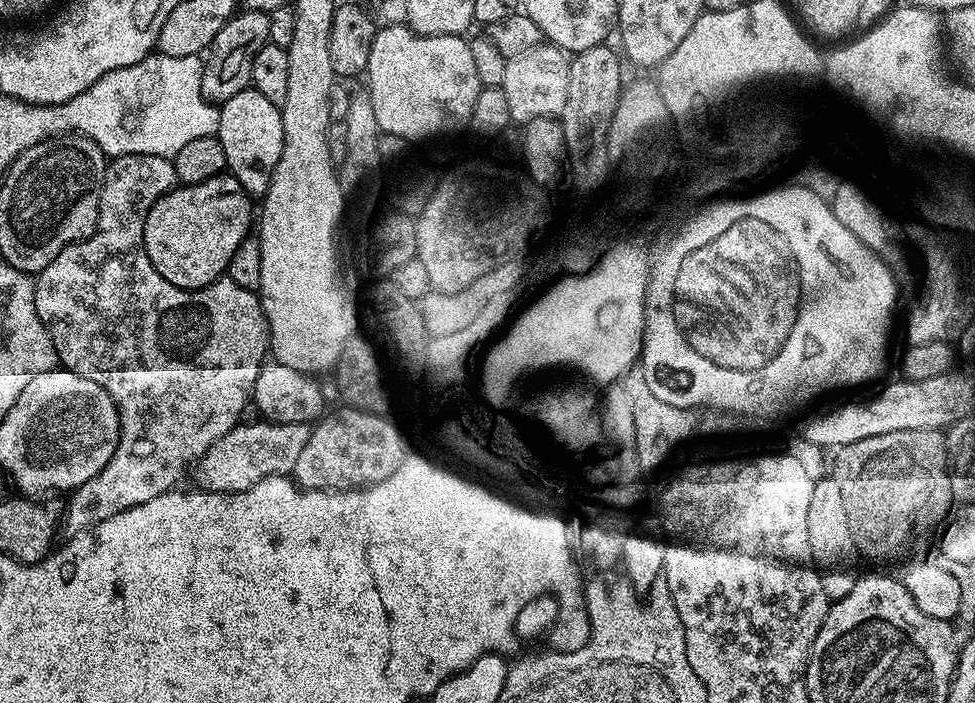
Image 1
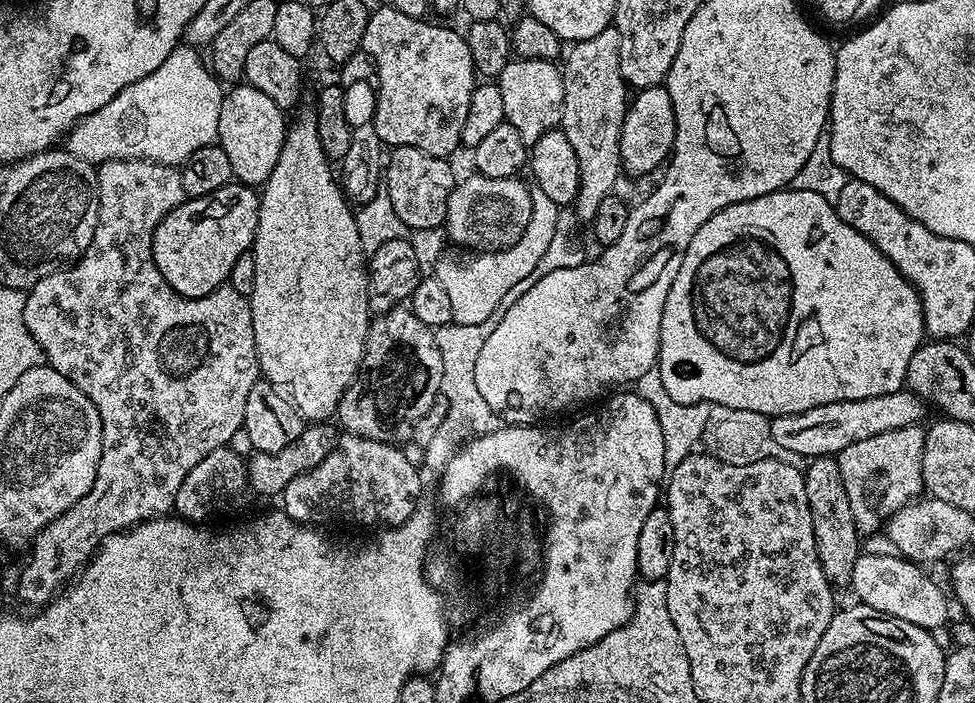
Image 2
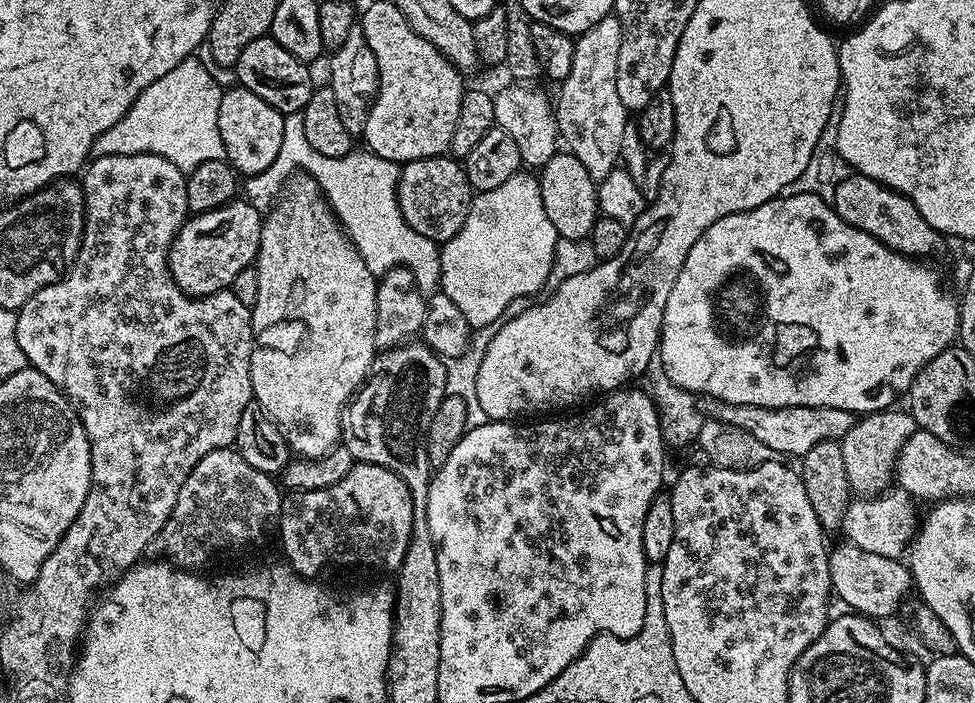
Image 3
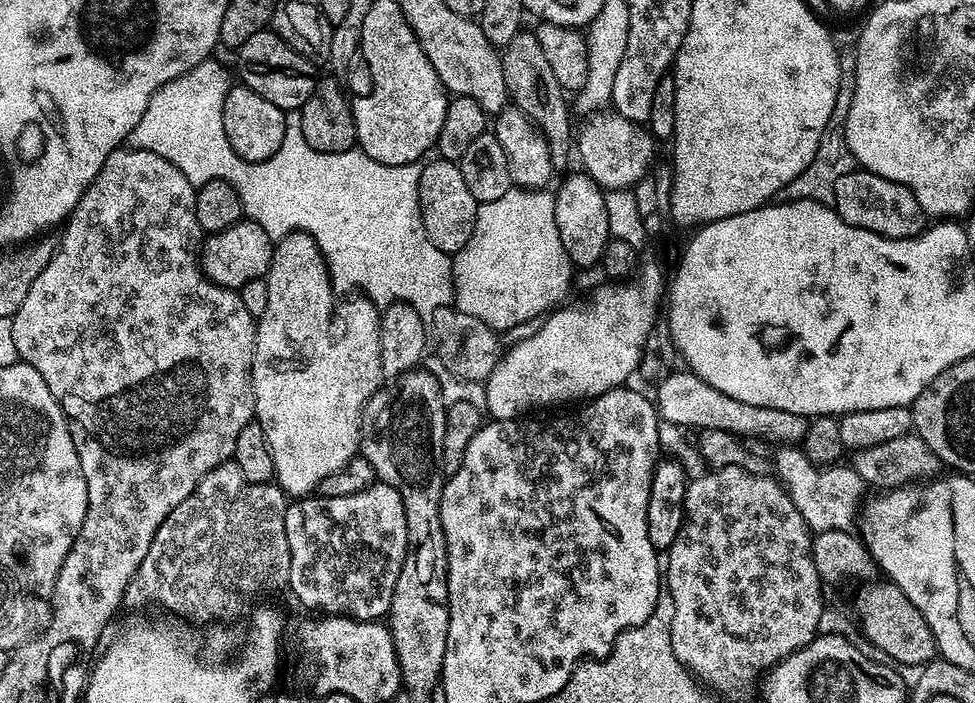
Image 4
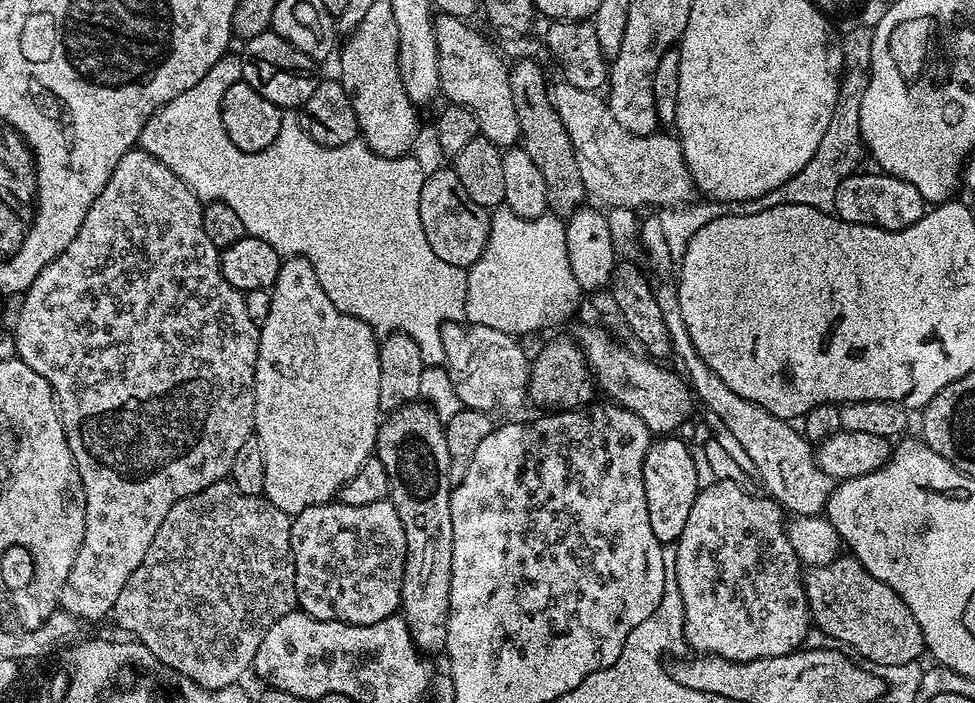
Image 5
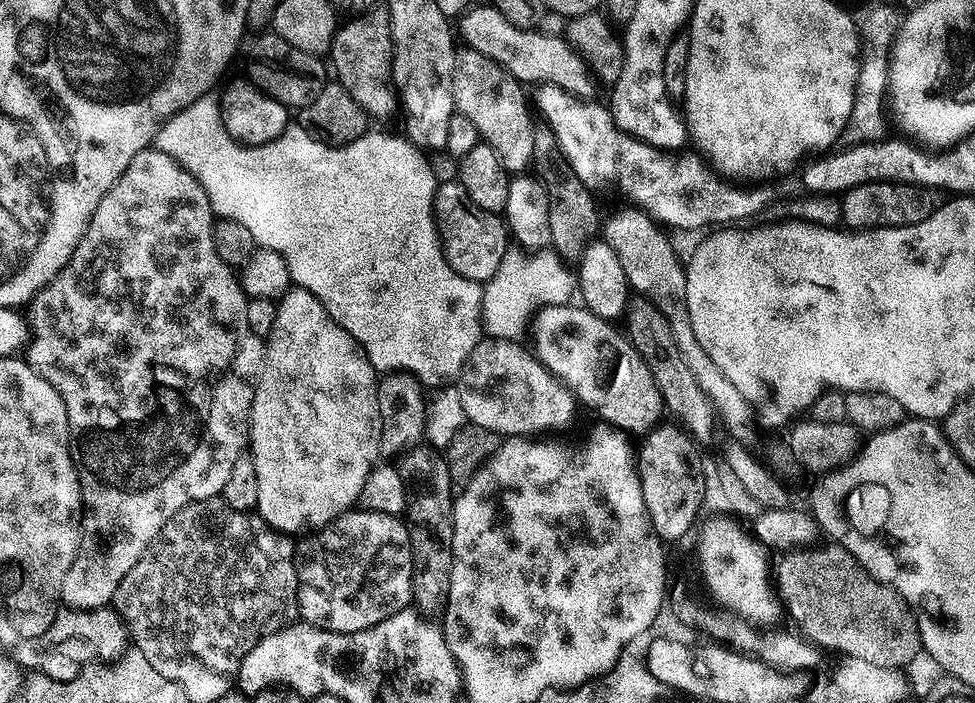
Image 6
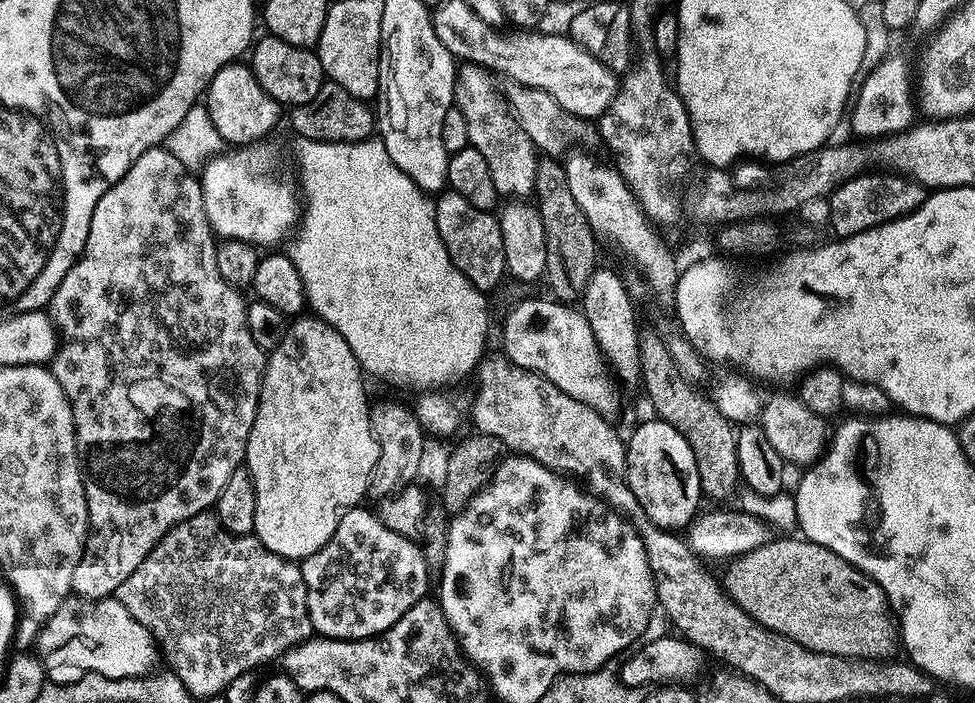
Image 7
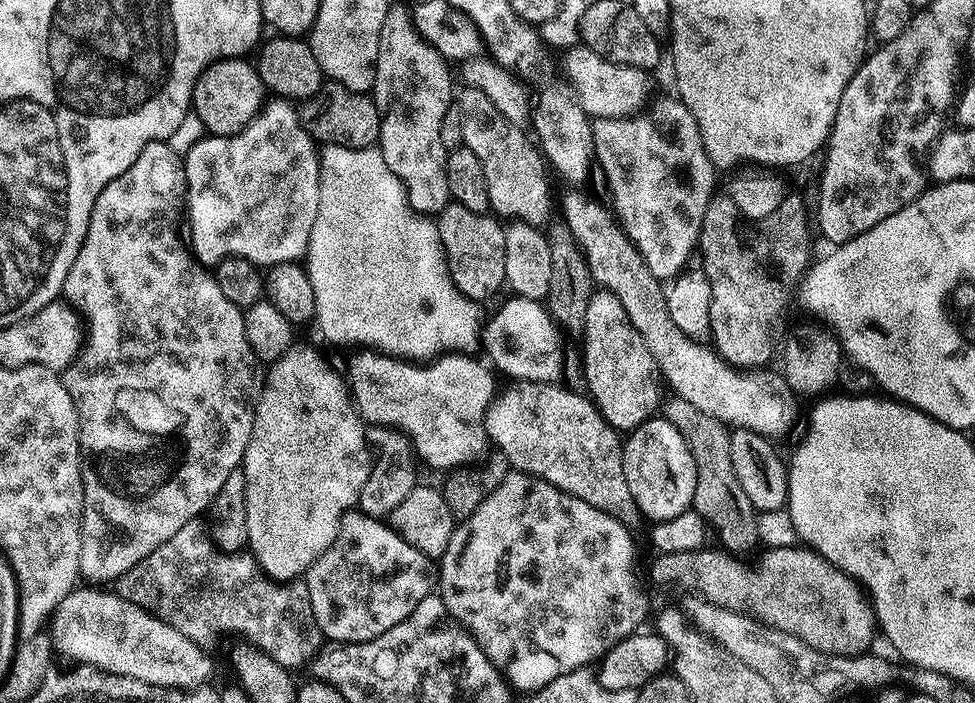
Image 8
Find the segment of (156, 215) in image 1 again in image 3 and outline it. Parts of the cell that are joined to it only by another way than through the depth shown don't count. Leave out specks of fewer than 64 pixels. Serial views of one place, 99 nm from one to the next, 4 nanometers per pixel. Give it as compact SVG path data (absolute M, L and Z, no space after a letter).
M243 198L231 200L209 212L189 215L175 229L168 248L168 269L172 280L188 296L209 296L231 289L242 270L253 267L262 238L261 209Z

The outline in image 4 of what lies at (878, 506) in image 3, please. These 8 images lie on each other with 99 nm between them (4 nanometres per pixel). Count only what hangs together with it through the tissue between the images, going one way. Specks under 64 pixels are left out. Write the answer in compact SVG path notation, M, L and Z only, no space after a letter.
M780 446L775 450L775 479L788 489L794 506L798 506L798 514L802 514L813 533L828 530L849 531L857 523L858 509L866 500L865 477L859 476L850 466L840 468L841 466L818 465L800 446Z

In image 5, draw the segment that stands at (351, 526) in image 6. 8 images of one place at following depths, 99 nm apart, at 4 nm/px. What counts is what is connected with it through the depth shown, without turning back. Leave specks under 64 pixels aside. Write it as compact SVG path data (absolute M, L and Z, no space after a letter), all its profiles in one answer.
M391 499L370 506L315 504L292 516L294 586L299 611L319 620L373 624L397 615L404 581L406 534Z

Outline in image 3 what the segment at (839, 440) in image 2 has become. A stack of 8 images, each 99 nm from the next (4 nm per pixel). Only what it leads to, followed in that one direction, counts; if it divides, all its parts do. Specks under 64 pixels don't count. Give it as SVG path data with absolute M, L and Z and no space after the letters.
M705 399L703 411L711 419L737 427L754 435L765 446L788 456L803 458L806 450L818 446L818 442L840 440L856 424L857 417L846 410L834 410L834 406L786 406L785 408L763 408L745 404L728 404L724 400Z

